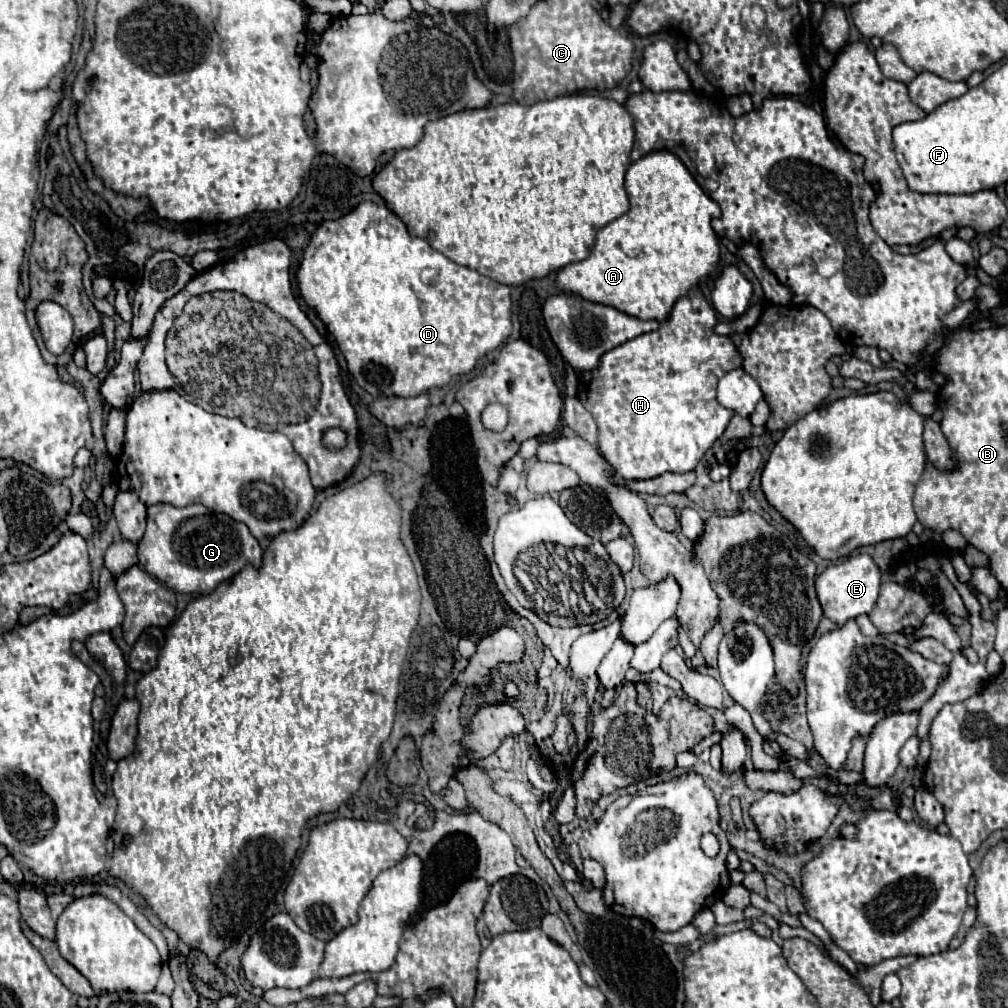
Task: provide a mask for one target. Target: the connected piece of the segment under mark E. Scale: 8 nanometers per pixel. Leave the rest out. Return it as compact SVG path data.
M856 554L844 560L842 564L828 566L816 578L816 592L822 604L824 616L830 618L838 626L846 624L850 618L868 614L878 600L878 590L880 590L880 570L868 554Z

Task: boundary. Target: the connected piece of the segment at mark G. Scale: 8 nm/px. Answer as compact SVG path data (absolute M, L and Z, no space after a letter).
M154 504L148 508L148 528L142 542L138 544L138 564L148 574L156 576L176 592L208 594L220 582L230 580L246 564L254 564L258 568L260 562L262 562L262 548L258 546L258 540L250 534L246 524L234 522L226 514L216 514L202 504L190 504L184 508L176 508L170 504Z

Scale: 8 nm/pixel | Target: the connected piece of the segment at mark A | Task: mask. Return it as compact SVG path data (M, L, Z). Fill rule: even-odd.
M656 150L632 162L626 172L626 192L630 210L600 228L590 256L564 266L558 272L556 284L562 292L572 292L584 300L618 308L634 318L666 322L678 298L688 296L692 290L714 280L720 266L720 246L712 230L712 220L722 214L718 204L708 198L680 158L668 150Z

